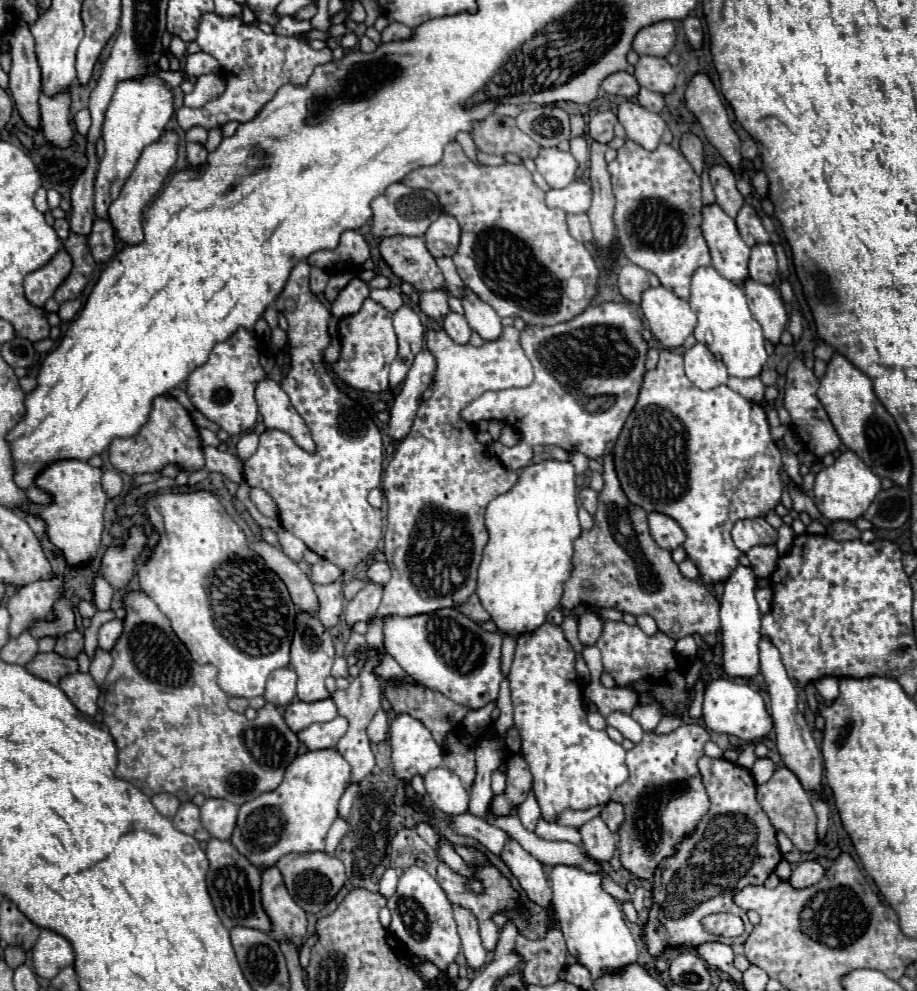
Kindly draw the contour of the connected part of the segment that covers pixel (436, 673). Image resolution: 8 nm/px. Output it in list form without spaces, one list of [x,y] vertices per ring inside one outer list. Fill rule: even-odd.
[[[456,608],[410,618],[388,616],[384,620],[384,648],[418,684],[438,690],[456,704],[478,710],[498,700],[500,682],[504,680],[500,668],[502,636],[486,632]]]

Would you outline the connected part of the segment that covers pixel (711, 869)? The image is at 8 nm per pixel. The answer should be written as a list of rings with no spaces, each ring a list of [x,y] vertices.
[[[708,756],[700,758],[698,768],[712,806],[708,816],[700,820],[696,832],[676,846],[672,858],[666,858],[658,866],[654,878],[654,904],[642,926],[642,940],[652,956],[662,956],[668,948],[696,950],[696,946],[704,942],[718,940],[704,932],[700,922],[714,912],[732,912],[744,920],[744,938],[726,940],[728,944],[744,944],[752,932],[752,924],[746,912],[734,904],[732,894],[750,884],[764,884],[782,860],[776,830],[756,800],[756,782],[750,770]]]

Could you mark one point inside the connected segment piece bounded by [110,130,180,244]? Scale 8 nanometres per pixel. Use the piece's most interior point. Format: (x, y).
(157, 159)

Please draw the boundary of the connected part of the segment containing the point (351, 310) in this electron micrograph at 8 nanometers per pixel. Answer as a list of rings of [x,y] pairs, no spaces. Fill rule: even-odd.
[[[352,278],[348,286],[338,294],[338,298],[332,304],[332,316],[344,318],[350,314],[356,314],[362,306],[362,302],[368,298],[368,286],[360,278]]]

